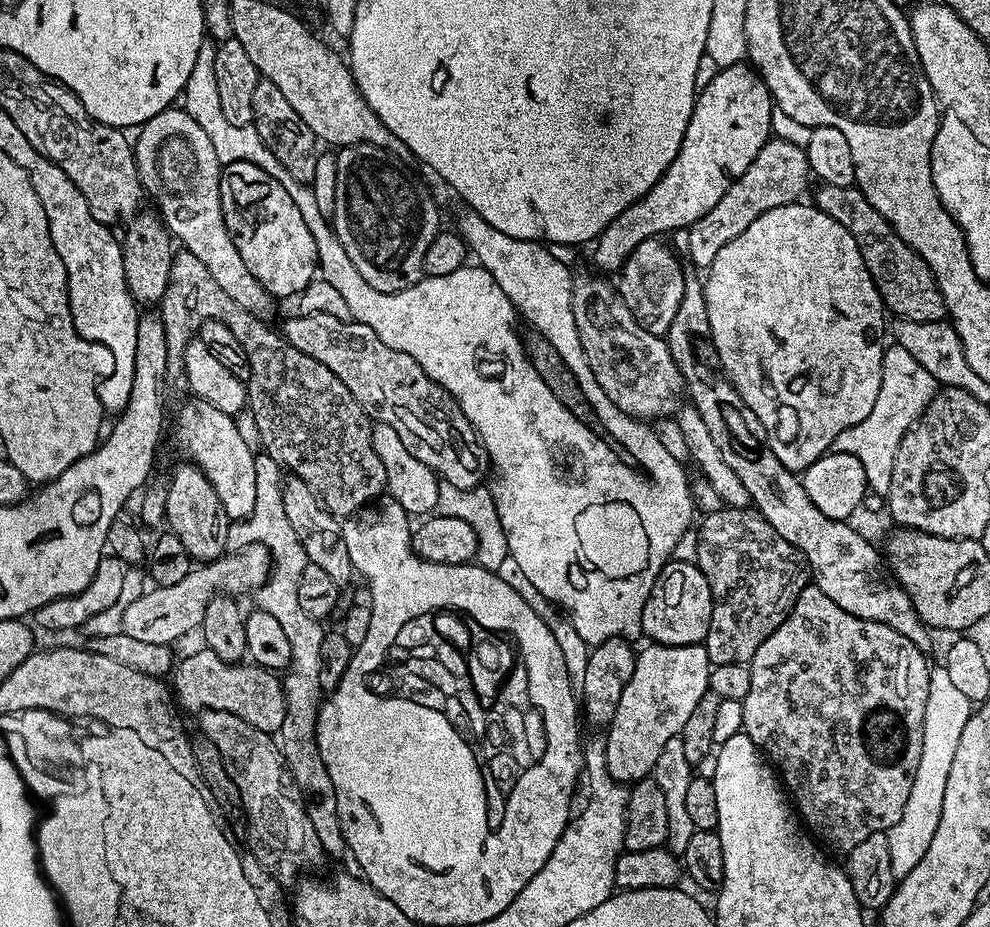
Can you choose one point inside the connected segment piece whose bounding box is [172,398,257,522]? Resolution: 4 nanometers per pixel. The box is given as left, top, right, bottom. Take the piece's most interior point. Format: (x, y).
(209, 438)

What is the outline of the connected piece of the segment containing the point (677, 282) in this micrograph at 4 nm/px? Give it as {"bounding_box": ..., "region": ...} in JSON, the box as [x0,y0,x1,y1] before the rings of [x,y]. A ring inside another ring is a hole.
{"bounding_box":[618,238,686,337],"region":[[[657,238],[638,245],[618,273],[618,287],[620,297],[626,306],[630,306],[630,314],[634,314],[638,326],[642,326],[642,330],[650,330],[650,334],[655,336],[667,337],[678,302],[682,302],[686,268],[680,265],[681,257],[664,242]]]}

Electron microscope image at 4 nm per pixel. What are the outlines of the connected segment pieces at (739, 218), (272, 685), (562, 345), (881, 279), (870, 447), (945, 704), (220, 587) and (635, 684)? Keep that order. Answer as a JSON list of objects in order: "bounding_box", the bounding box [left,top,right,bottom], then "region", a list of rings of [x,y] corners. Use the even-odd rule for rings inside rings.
[{"bounding_box":[687,138,810,270],"region":[[[779,138],[767,140],[762,150],[758,150],[758,158],[750,162],[746,174],[734,181],[726,194],[722,194],[722,202],[718,202],[710,214],[702,214],[702,218],[698,218],[698,222],[687,229],[691,262],[697,264],[697,269],[707,270],[714,262],[718,250],[722,250],[730,238],[738,238],[738,234],[742,234],[746,226],[754,222],[754,218],[766,214],[766,210],[774,210],[774,206],[797,203],[803,197],[800,195],[808,188],[808,180],[810,181],[810,169],[805,149]]]},{"bounding_box":[174,647,286,734],"region":[[[201,647],[201,652],[192,652],[188,657],[185,658],[184,661],[177,663],[174,668],[174,677],[176,676],[176,684],[174,683],[174,696],[178,701],[179,707],[183,709],[185,713],[193,712],[193,714],[199,714],[201,712],[206,711],[206,709],[210,710],[226,710],[226,714],[238,714],[238,718],[242,718],[242,722],[250,722],[250,726],[254,726],[258,730],[262,730],[263,732],[269,734],[279,733],[280,727],[282,726],[282,718],[286,718],[286,698],[284,697],[284,681],[281,679],[279,675],[273,669],[267,666],[261,666],[255,662],[241,662],[237,664],[227,664],[221,658],[211,652],[208,647]]]},{"bounding_box":[182,42,697,696],"region":[[[205,42],[205,44],[198,50],[198,62],[194,62],[194,70],[190,70],[190,78],[186,82],[184,91],[182,93],[182,107],[185,112],[190,114],[190,118],[194,118],[194,122],[198,122],[198,126],[202,126],[202,131],[210,137],[210,142],[214,145],[214,154],[218,154],[218,162],[223,166],[226,164],[233,164],[234,162],[250,162],[254,166],[258,166],[262,170],[266,170],[266,174],[270,174],[278,182],[282,182],[282,186],[286,190],[286,194],[290,194],[290,198],[294,198],[294,206],[298,206],[299,212],[302,213],[302,218],[306,221],[306,226],[310,229],[310,234],[314,234],[314,244],[316,246],[316,260],[318,263],[319,275],[326,282],[330,282],[330,286],[334,286],[334,290],[338,290],[338,294],[342,294],[342,298],[346,301],[346,306],[350,306],[350,314],[352,320],[357,324],[365,324],[370,326],[370,330],[374,330],[374,334],[378,334],[378,338],[382,338],[382,342],[386,342],[386,346],[390,346],[394,350],[402,350],[402,354],[410,354],[410,358],[414,358],[414,362],[418,362],[418,366],[422,366],[422,370],[426,370],[426,374],[434,382],[441,384],[443,388],[449,392],[450,395],[458,402],[458,406],[462,410],[462,414],[466,414],[466,418],[472,424],[472,429],[480,436],[481,442],[484,443],[484,449],[488,451],[488,459],[491,467],[494,469],[494,480],[496,476],[496,485],[491,485],[490,491],[494,502],[498,506],[498,518],[502,522],[502,530],[506,534],[506,542],[508,543],[508,557],[503,561],[496,571],[496,575],[501,578],[502,582],[510,586],[514,590],[518,590],[519,596],[532,610],[534,614],[541,618],[542,622],[546,623],[550,632],[554,634],[557,639],[558,646],[562,649],[562,656],[565,659],[567,673],[570,676],[571,688],[580,696],[583,695],[586,682],[586,665],[589,662],[590,646],[601,644],[604,641],[612,639],[625,638],[634,640],[634,637],[640,636],[643,633],[641,626],[642,610],[645,608],[646,598],[649,597],[650,590],[653,588],[654,582],[657,580],[658,574],[670,561],[671,558],[682,561],[695,563],[697,558],[697,531],[695,529],[687,530],[692,522],[693,514],[696,514],[695,500],[692,499],[692,489],[690,487],[690,479],[684,473],[685,465],[674,460],[673,455],[669,453],[658,442],[653,429],[647,423],[639,420],[633,420],[632,417],[627,416],[622,410],[618,410],[618,406],[614,406],[614,402],[610,402],[610,398],[606,398],[606,394],[602,390],[602,386],[598,386],[598,382],[594,378],[594,374],[588,365],[586,354],[582,350],[582,342],[578,338],[578,326],[574,322],[574,310],[572,309],[572,282],[574,279],[574,272],[569,265],[558,262],[558,258],[554,258],[554,254],[550,254],[550,250],[543,243],[535,240],[523,240],[522,238],[510,238],[506,234],[502,234],[502,230],[494,230],[494,226],[490,226],[490,222],[486,222],[486,218],[482,218],[477,212],[471,210],[464,210],[460,216],[460,225],[458,231],[465,240],[470,242],[471,251],[478,259],[484,263],[484,268],[472,268],[473,266],[465,266],[454,270],[454,274],[442,274],[441,276],[425,276],[424,279],[419,280],[414,286],[410,286],[401,292],[379,292],[374,290],[374,286],[370,286],[370,282],[366,282],[366,278],[362,278],[362,274],[358,274],[358,270],[354,267],[354,262],[350,262],[350,258],[346,254],[346,249],[342,247],[342,242],[338,238],[335,227],[330,223],[330,220],[322,216],[318,210],[317,200],[314,199],[311,187],[307,184],[300,184],[295,178],[290,175],[286,169],[278,162],[278,158],[274,158],[274,154],[270,154],[270,150],[266,146],[266,142],[262,142],[262,138],[257,134],[255,127],[252,126],[233,126],[231,122],[222,115],[222,105],[218,102],[218,82],[214,79],[214,54],[216,53],[216,44],[212,42]],[[516,308],[529,320],[531,327],[535,331],[540,332],[546,338],[546,342],[550,342],[550,346],[554,346],[554,350],[558,350],[558,354],[562,354],[562,362],[566,362],[566,366],[570,366],[570,370],[574,370],[572,379],[576,379],[578,384],[576,392],[580,392],[580,397],[576,398],[576,404],[564,404],[564,400],[560,400],[560,396],[556,396],[556,384],[552,384],[552,380],[544,380],[543,374],[538,374],[538,370],[534,370],[534,366],[528,361],[528,355],[524,353],[524,341],[521,333],[516,333]],[[602,429],[609,432],[652,477],[647,480],[644,476],[639,476],[634,469],[628,464],[623,464],[622,461],[616,457],[616,452],[610,445],[604,441],[602,436]],[[557,604],[560,608],[570,614],[572,623],[564,618],[561,612],[553,605]]]},{"bounding_box":[814,184,948,322],"region":[[[820,184],[817,189],[814,197],[816,207],[830,214],[834,222],[850,230],[854,242],[858,242],[858,250],[866,262],[866,270],[870,270],[870,278],[874,278],[874,286],[882,298],[885,309],[891,315],[893,312],[893,317],[901,320],[914,322],[944,320],[948,315],[946,302],[938,290],[938,282],[930,266],[926,266],[926,262],[922,262],[920,255],[910,250],[910,246],[902,242],[902,238],[898,238],[890,222],[886,222],[886,218],[882,218],[882,214],[878,214],[874,206],[870,206],[870,202],[860,189],[855,186],[847,188],[829,184]]]},{"bounding_box":[831,342,938,498],"region":[[[895,342],[889,343],[882,358],[882,386],[878,386],[874,410],[870,410],[862,422],[842,430],[842,434],[834,438],[831,451],[858,458],[858,462],[862,462],[862,470],[866,470],[869,489],[873,493],[876,491],[880,498],[887,497],[890,478],[894,478],[894,458],[898,454],[898,446],[935,398],[937,391],[938,385],[930,370],[926,370],[926,366],[922,366],[910,350]]]},{"bounding_box":[887,667,974,878],"region":[[[933,667],[928,677],[930,690],[926,694],[926,718],[922,726],[922,758],[918,758],[918,774],[914,774],[914,786],[910,786],[910,798],[906,802],[906,810],[902,810],[902,818],[887,831],[890,870],[894,870],[897,878],[910,874],[910,870],[922,862],[926,849],[934,839],[938,818],[942,818],[942,798],[946,798],[946,777],[950,775],[962,730],[974,711],[972,700],[959,692],[944,667]]]},{"bounding_box":[122,544,272,646],"region":[[[245,544],[239,550],[232,551],[219,556],[217,560],[209,560],[193,567],[192,572],[186,574],[182,582],[174,582],[174,586],[156,586],[151,590],[145,590],[136,602],[131,602],[130,606],[126,607],[126,612],[122,616],[123,635],[138,638],[138,642],[154,642],[172,646],[175,645],[175,640],[182,639],[187,632],[194,631],[195,633],[201,627],[206,606],[210,605],[216,595],[239,594],[238,592],[255,593],[257,588],[261,588],[268,581],[268,576],[272,572],[272,553],[264,544]]]},{"bounding_box":[604,642,713,786],"region":[[[652,642],[647,646],[649,648],[639,649],[634,674],[630,674],[630,682],[626,682],[626,690],[622,690],[622,698],[607,725],[609,728],[608,732],[606,731],[604,742],[608,773],[625,786],[645,779],[653,771],[666,742],[679,736],[680,731],[686,726],[694,706],[698,706],[698,698],[702,698],[702,694],[709,691],[708,679],[713,670],[704,644],[666,646]]]}]

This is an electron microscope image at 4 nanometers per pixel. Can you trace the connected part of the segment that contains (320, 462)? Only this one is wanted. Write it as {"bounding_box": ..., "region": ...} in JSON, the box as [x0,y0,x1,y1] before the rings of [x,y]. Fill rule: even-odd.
{"bounding_box":[158,250,388,518],"region":[[[180,250],[173,255],[170,282],[166,282],[166,294],[160,299],[158,311],[166,326],[168,361],[164,387],[169,393],[189,391],[188,375],[184,369],[184,355],[188,343],[199,333],[207,320],[222,322],[230,326],[234,338],[238,338],[238,346],[242,346],[248,359],[250,378],[246,381],[247,407],[254,414],[254,422],[258,422],[258,434],[262,434],[262,448],[266,455],[280,463],[281,469],[309,484],[312,491],[319,496],[320,503],[337,518],[355,516],[361,508],[371,505],[377,498],[385,495],[388,486],[386,466],[382,466],[382,458],[378,458],[378,450],[374,450],[373,421],[362,410],[358,398],[354,398],[354,394],[350,394],[350,390],[342,386],[342,378],[326,370],[322,362],[310,358],[310,354],[302,354],[302,350],[290,346],[290,342],[284,339],[277,329],[275,332],[268,322],[238,306],[238,302],[229,298],[222,286],[214,282],[210,270],[206,270],[206,265],[199,258],[194,258],[194,254]]]}

